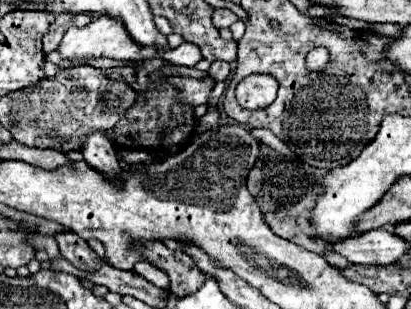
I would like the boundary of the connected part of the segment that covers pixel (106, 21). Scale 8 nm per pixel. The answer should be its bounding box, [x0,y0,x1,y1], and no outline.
[59,16,157,62]

